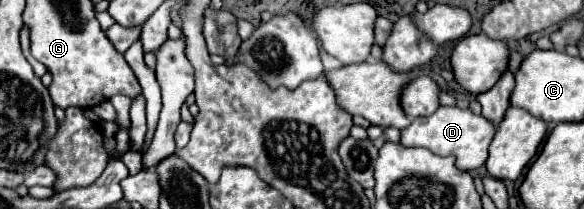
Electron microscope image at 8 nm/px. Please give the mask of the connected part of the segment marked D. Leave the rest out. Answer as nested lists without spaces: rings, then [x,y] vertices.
[[[439,107],[429,117],[417,117],[411,121],[407,129],[401,131],[401,143],[405,147],[425,147],[435,155],[453,155],[455,165],[461,171],[477,169],[487,159],[487,145],[491,143],[491,137],[495,135],[497,127],[485,119],[483,115],[475,115],[471,109],[459,109],[459,107]]]

